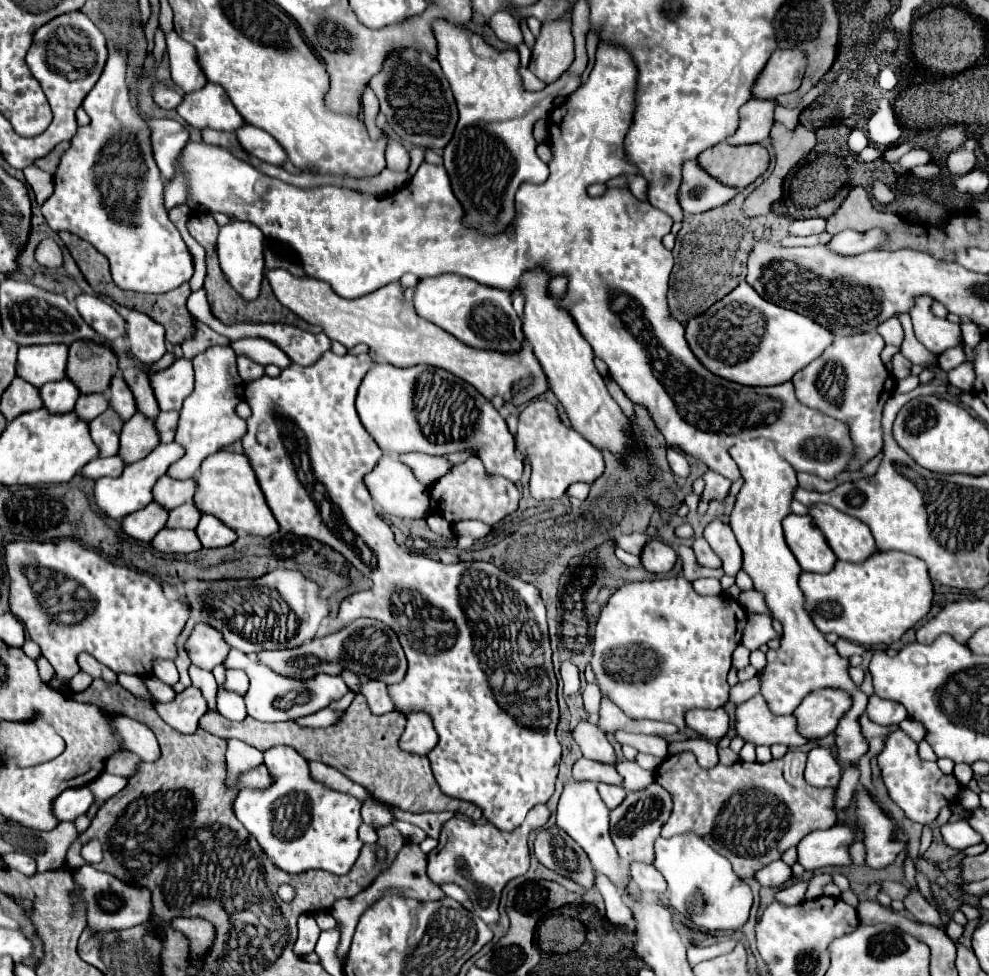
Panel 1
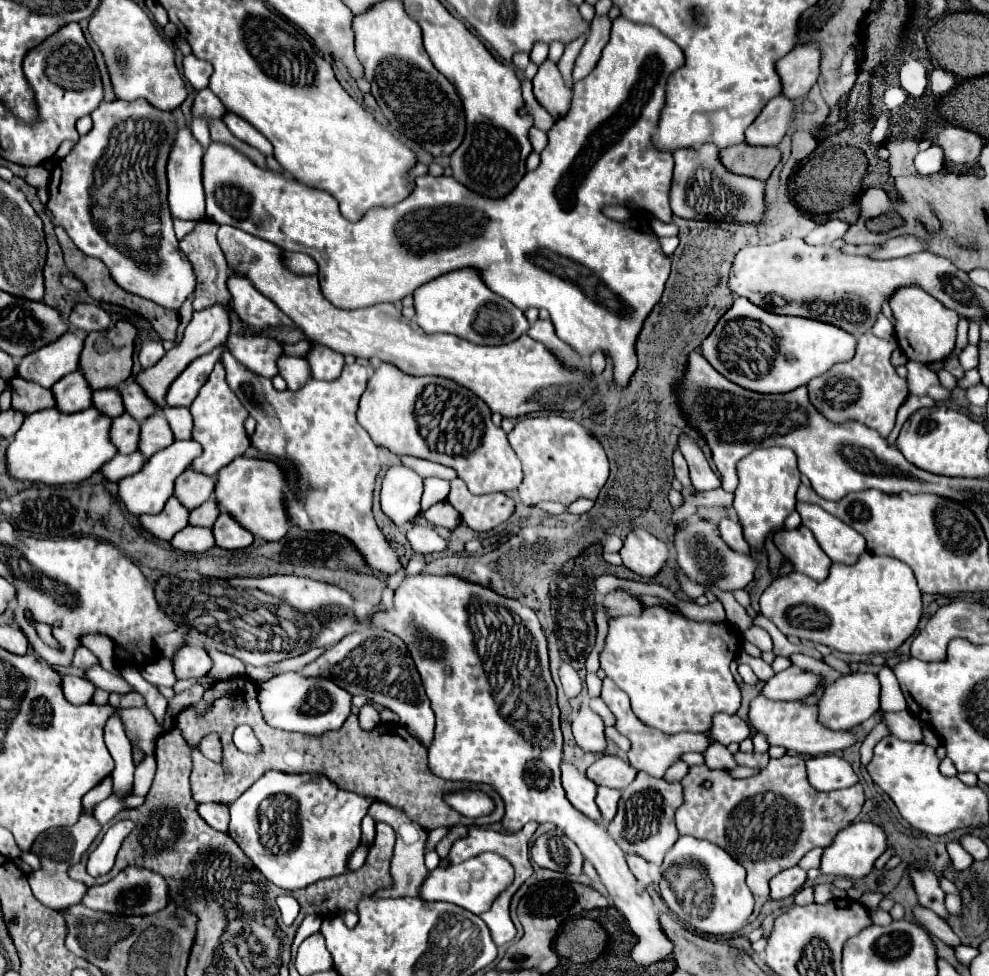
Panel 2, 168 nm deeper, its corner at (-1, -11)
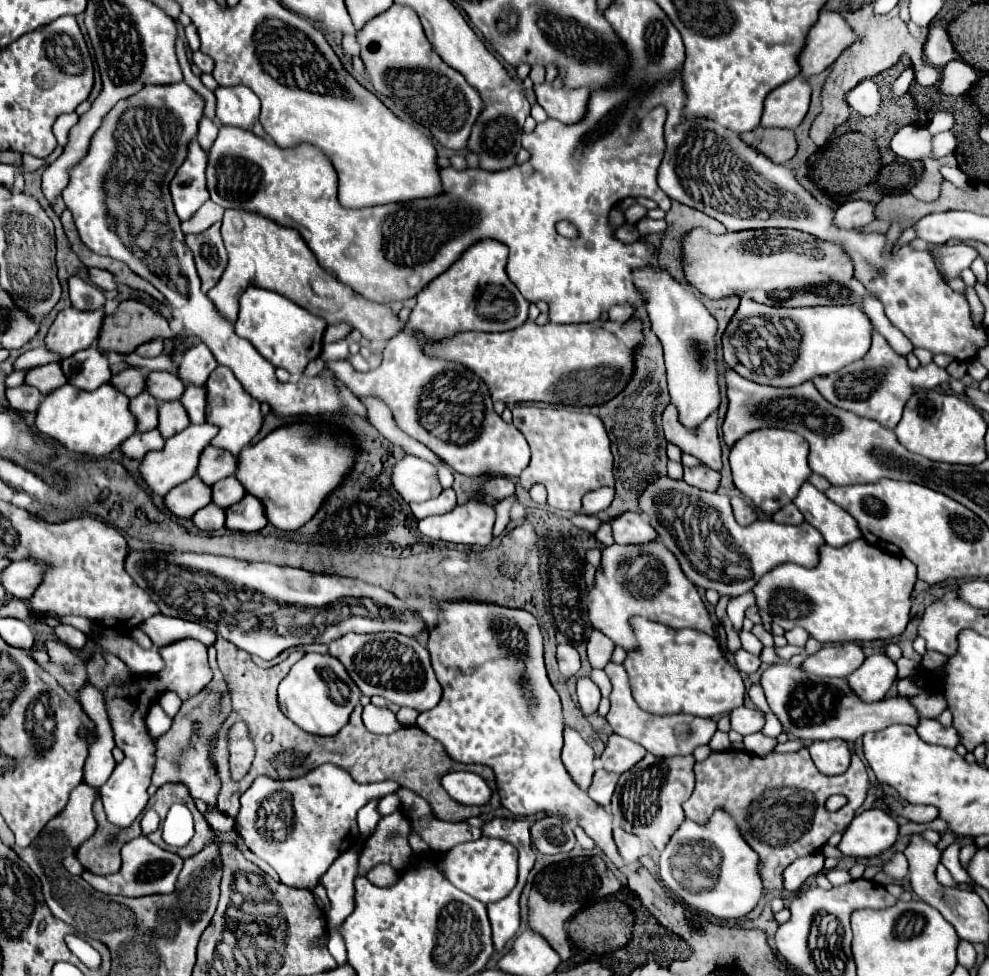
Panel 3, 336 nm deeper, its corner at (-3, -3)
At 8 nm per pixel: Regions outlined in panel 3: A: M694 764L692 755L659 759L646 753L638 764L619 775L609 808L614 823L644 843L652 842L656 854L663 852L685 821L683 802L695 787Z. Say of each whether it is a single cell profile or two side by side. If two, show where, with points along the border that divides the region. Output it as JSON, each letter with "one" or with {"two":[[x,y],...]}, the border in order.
{"A":"one"}

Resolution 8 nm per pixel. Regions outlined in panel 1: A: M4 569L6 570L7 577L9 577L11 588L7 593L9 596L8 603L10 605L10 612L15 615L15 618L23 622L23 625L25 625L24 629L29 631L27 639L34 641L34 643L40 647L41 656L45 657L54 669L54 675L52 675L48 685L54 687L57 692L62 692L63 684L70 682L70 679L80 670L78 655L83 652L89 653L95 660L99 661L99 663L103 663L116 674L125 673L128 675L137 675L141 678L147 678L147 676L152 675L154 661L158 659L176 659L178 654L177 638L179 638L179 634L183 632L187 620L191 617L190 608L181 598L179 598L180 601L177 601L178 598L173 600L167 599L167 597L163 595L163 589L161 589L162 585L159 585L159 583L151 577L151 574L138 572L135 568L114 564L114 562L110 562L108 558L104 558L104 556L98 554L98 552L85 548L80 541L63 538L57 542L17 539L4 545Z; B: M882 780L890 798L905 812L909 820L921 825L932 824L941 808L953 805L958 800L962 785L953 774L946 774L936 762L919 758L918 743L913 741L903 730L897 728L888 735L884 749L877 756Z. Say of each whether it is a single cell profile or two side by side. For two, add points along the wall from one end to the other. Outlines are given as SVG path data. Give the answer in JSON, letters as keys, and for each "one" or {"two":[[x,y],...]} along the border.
{"A":"one","B":"one"}

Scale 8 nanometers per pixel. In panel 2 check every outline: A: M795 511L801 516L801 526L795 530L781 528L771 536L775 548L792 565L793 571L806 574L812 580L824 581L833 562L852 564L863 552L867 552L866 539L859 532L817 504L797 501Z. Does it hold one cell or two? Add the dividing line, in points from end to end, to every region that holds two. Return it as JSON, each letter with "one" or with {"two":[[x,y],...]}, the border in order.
{"A":{"two":[[801,525],[804,525],[811,532],[822,551],[832,562]]}}

